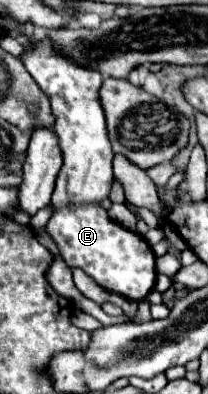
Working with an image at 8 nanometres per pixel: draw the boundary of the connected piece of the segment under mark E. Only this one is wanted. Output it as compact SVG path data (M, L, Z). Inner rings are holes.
M48 39L34 41L34 47L26 49L22 57L24 67L52 103L52 113L56 117L54 127L64 159L52 195L52 207L56 211L48 221L46 231L58 243L68 267L80 267L106 291L142 301L148 297L156 281L156 255L144 237L114 223L108 219L106 211L96 205L96 201L108 197L114 179L114 151L110 147L104 109L98 95L102 75L56 55L50 45L52 43Z

